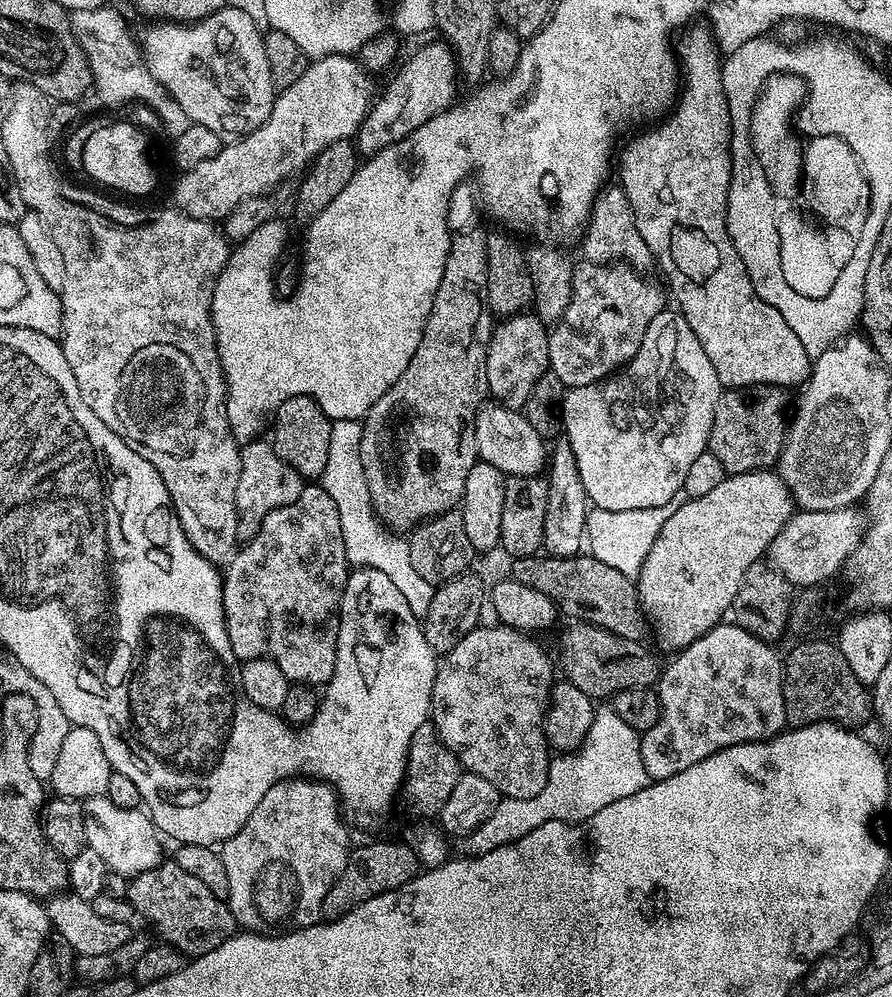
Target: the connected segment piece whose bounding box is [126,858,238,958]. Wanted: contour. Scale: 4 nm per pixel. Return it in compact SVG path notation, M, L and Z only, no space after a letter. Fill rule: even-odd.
M168 858L158 866L146 870L142 874L131 877L128 881L127 900L132 903L132 911L137 917L140 916L146 923L152 924L152 928L157 932L159 939L171 948L176 948L185 957L195 958L222 946L232 936L237 935L238 925L234 914L228 909L227 903L219 900L214 894L210 894L210 889L198 878L194 878L182 866L178 866L175 859Z

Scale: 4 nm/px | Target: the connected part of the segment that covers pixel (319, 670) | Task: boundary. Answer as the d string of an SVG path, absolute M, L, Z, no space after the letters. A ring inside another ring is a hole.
M309 483L290 506L270 510L270 514L262 518L260 529L237 547L222 572L224 621L237 661L271 658L293 684L327 685L334 674L340 599L349 571L338 506L334 506L334 498L330 498L319 483Z

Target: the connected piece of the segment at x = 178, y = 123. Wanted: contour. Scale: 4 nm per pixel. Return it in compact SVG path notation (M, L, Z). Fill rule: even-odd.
M111 6L96 8L95 11L78 10L71 13L72 26L76 37L80 39L82 50L88 59L92 71L92 83L95 95L100 95L104 104L128 104L131 100L141 100L149 104L160 115L169 137L174 138L186 130L190 121L186 118L186 110L174 102L174 98L150 74L148 65L144 63L142 49L137 37L132 37L128 24Z

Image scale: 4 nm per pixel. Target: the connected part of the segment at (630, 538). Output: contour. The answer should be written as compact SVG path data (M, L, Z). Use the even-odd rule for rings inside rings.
M672 504L646 510L618 510L617 512L593 507L588 513L587 551L594 558L598 558L598 562L606 562L606 566L614 566L614 570L622 570L622 574L635 578L640 575L642 562L646 562L646 554L658 538L666 518L670 518L672 509Z

